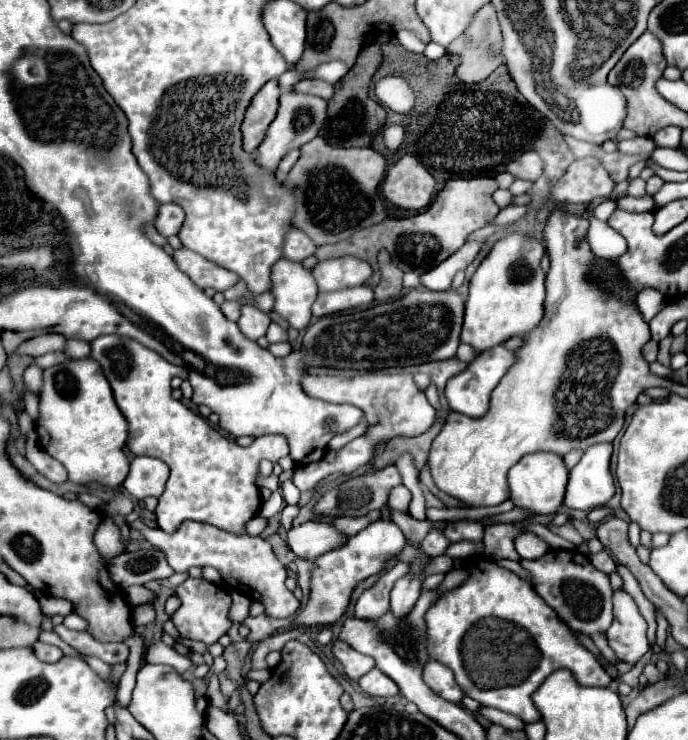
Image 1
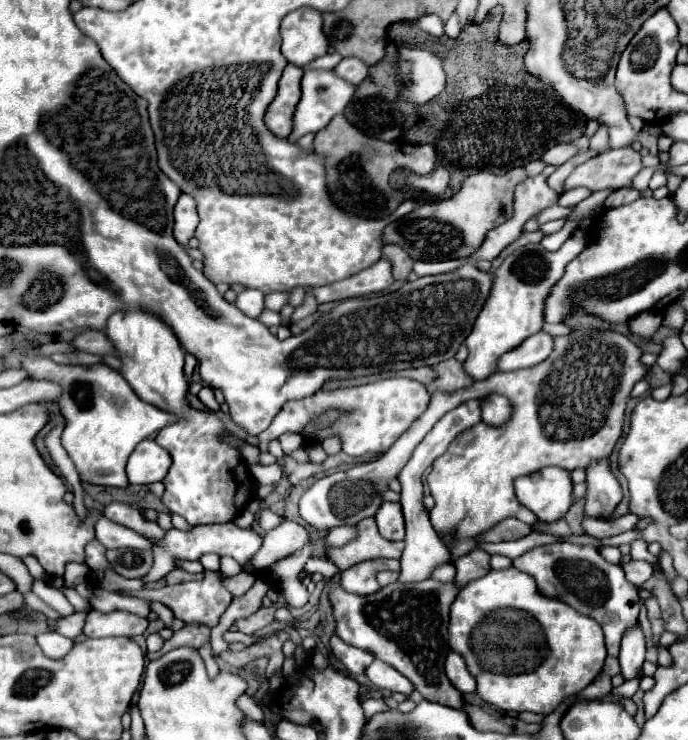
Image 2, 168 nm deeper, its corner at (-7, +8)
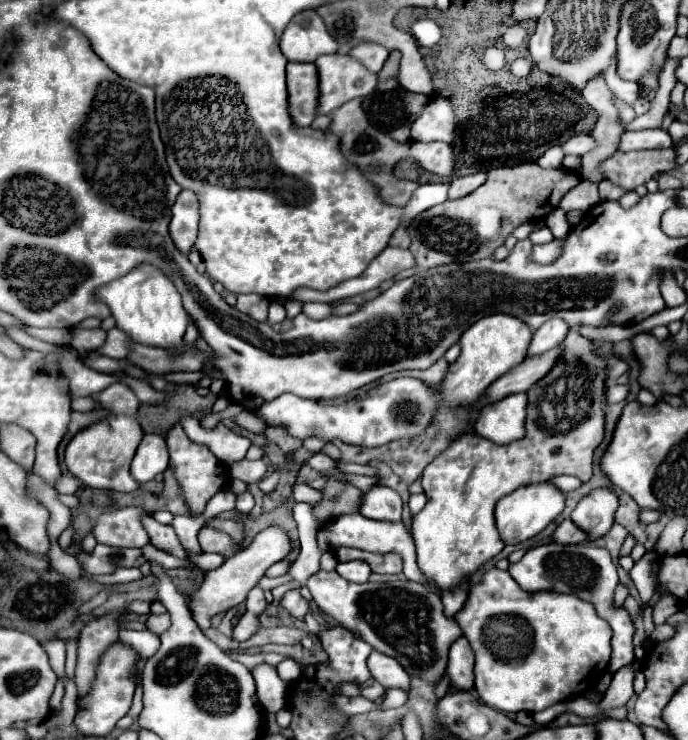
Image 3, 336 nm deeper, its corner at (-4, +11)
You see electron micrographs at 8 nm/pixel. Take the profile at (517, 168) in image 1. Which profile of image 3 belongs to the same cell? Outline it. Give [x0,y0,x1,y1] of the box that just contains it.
[564,135,596,155]

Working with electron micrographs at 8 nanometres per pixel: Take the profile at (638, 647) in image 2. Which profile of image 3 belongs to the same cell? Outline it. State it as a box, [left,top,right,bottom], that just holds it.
[600,663,640,711]

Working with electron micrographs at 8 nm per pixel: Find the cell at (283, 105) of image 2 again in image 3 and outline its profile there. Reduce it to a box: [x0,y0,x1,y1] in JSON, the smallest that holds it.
[288,63,318,127]

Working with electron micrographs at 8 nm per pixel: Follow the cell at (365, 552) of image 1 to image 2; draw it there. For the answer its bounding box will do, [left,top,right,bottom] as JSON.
[375,502,405,540]

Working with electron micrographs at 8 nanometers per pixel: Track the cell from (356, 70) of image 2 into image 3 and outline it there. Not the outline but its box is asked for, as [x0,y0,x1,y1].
[350,43,390,73]

